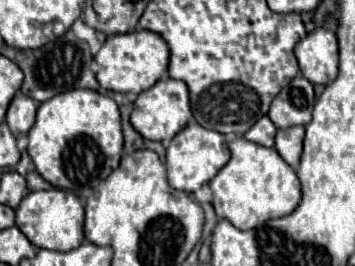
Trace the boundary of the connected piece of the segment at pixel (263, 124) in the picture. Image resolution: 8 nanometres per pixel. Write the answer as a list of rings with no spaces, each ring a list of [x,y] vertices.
[[[262,117],[260,121],[256,121],[256,125],[252,125],[252,129],[248,133],[244,133],[244,137],[248,141],[254,141],[258,145],[264,147],[274,147],[274,137],[276,137],[276,127],[272,125],[272,121],[268,117]]]

